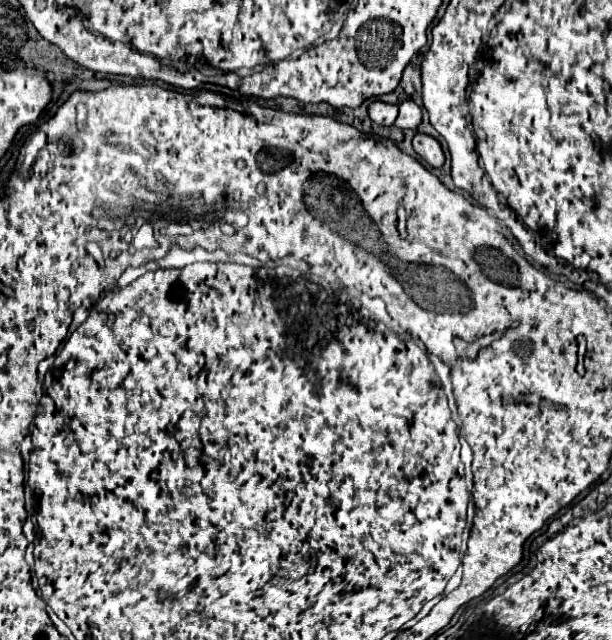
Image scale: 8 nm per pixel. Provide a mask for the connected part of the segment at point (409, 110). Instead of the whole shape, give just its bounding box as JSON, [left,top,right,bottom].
[396,100,422,130]

